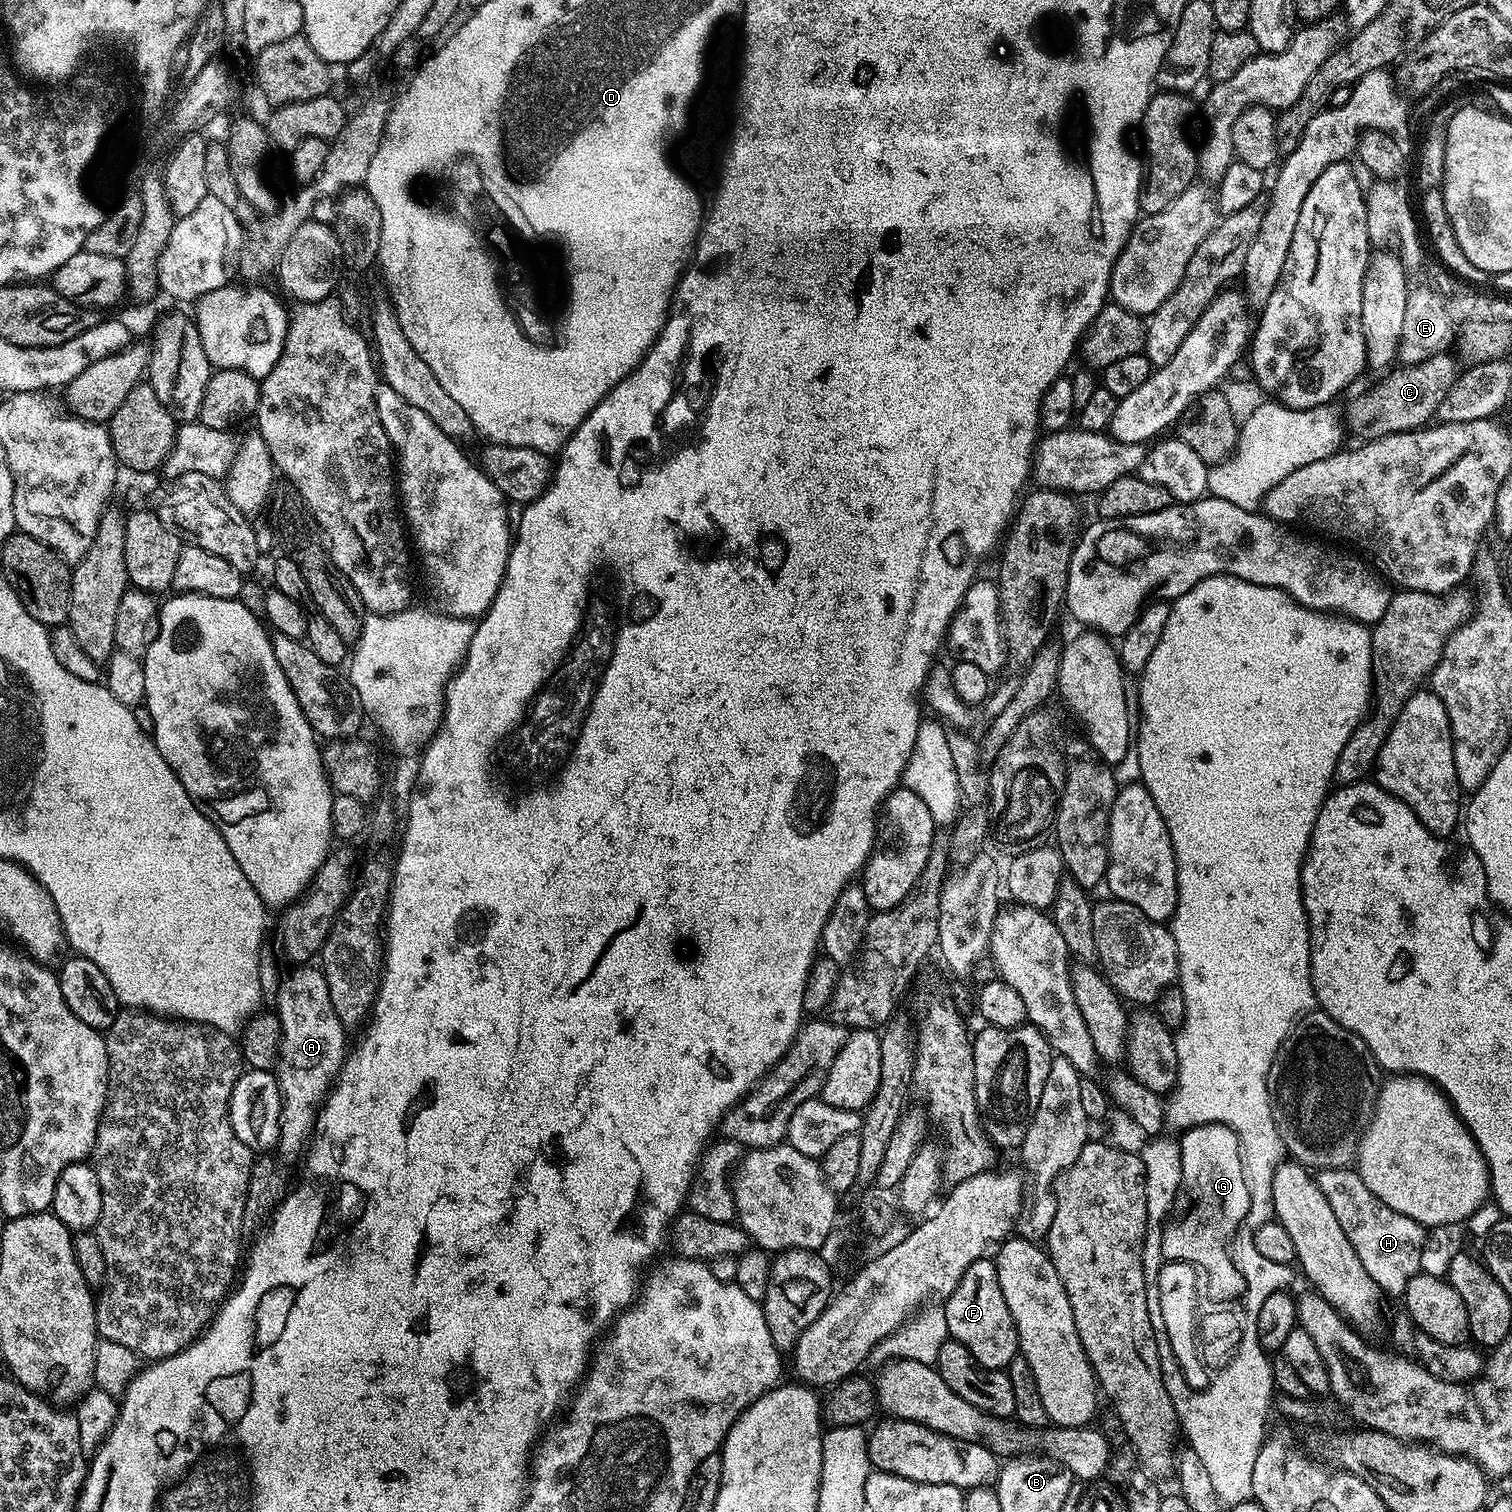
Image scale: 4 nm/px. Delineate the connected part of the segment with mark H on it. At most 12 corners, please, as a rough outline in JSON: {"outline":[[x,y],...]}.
{"outline":[[1359,1171],[1315,1173],[1377,1287],[1403,1297],[1425,1229],[1370,1194]]}

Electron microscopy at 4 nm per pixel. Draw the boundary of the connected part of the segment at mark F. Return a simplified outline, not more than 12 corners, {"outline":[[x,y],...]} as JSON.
{"outline":[[995,1259],[943,1301],[949,1337],[1004,1370],[1020,1346]]}

